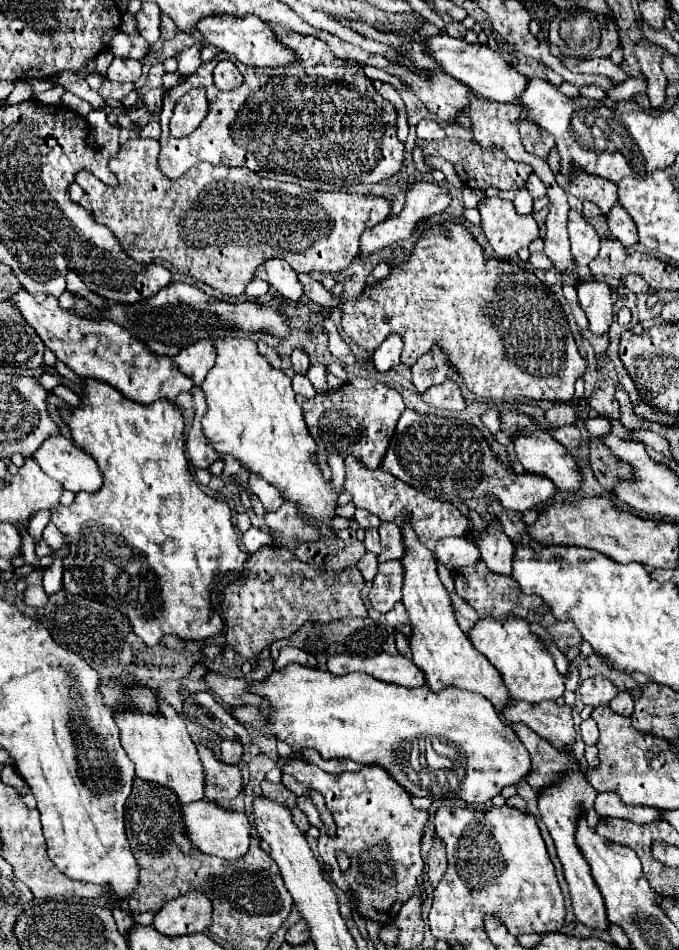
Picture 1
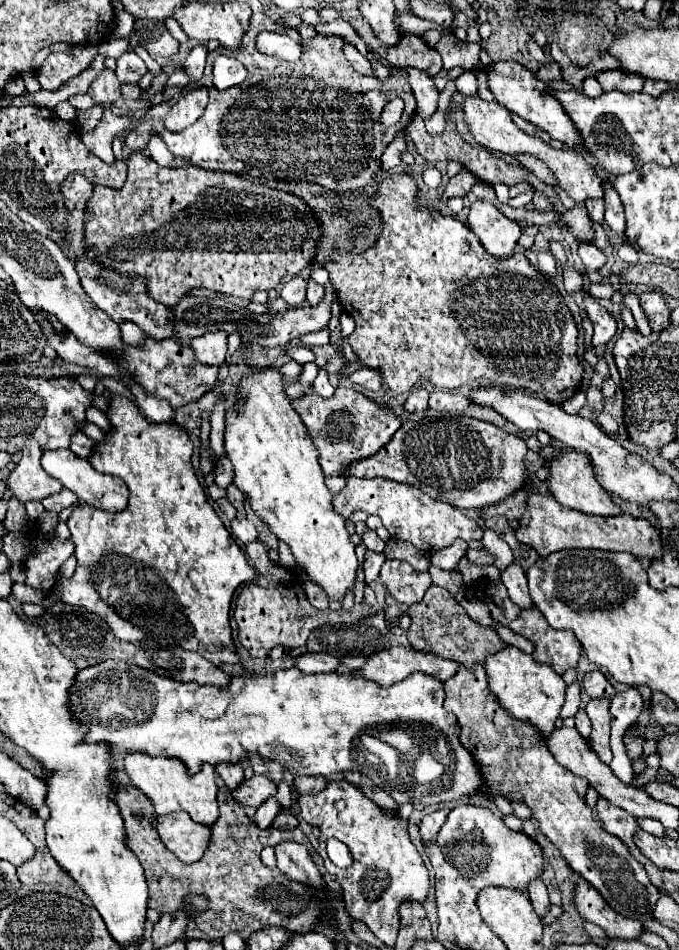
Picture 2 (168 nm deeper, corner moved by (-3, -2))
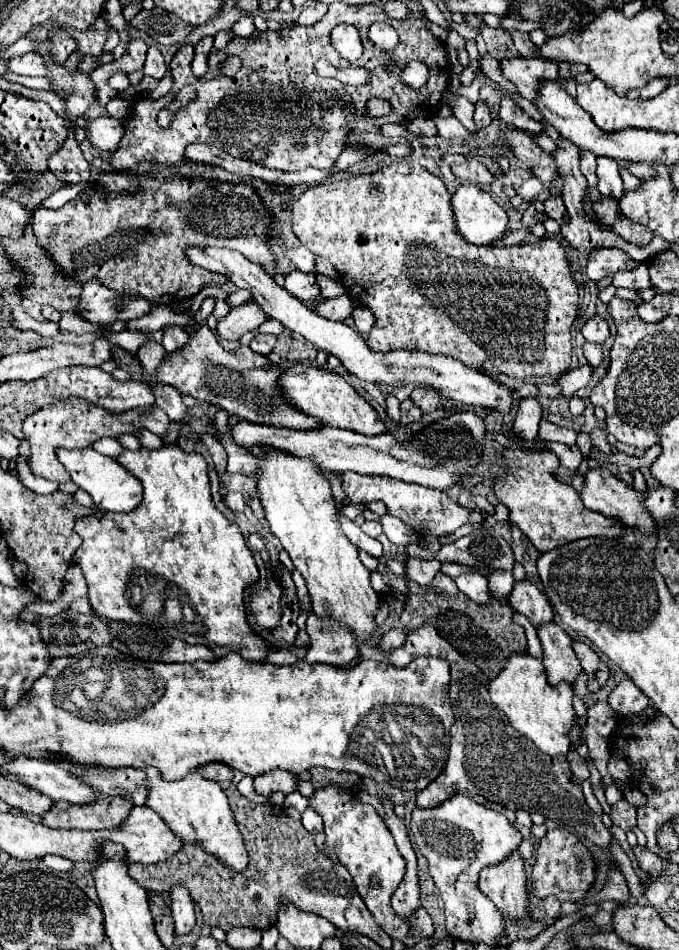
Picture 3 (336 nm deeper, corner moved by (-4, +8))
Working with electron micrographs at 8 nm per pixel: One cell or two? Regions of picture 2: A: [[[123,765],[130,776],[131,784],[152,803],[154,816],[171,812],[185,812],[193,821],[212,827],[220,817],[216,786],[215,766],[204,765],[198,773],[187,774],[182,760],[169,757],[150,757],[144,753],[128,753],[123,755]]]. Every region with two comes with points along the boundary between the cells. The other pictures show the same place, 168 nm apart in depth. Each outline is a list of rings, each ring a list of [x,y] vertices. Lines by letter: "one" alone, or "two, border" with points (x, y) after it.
A: one

